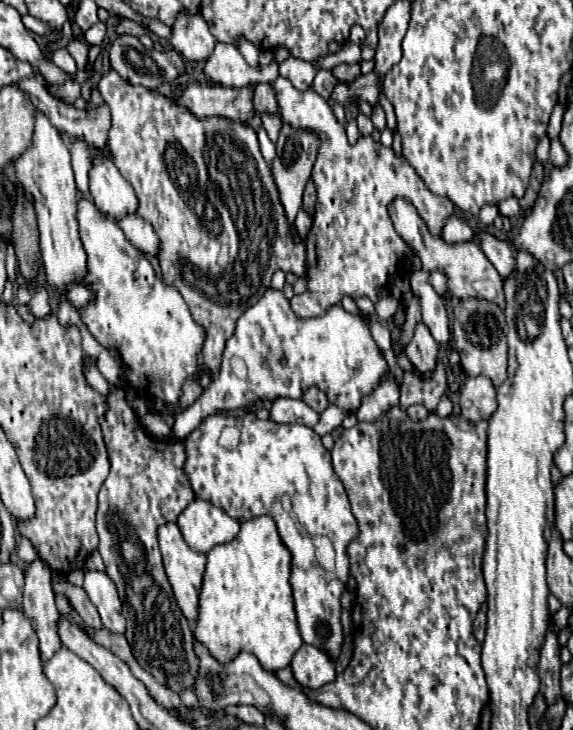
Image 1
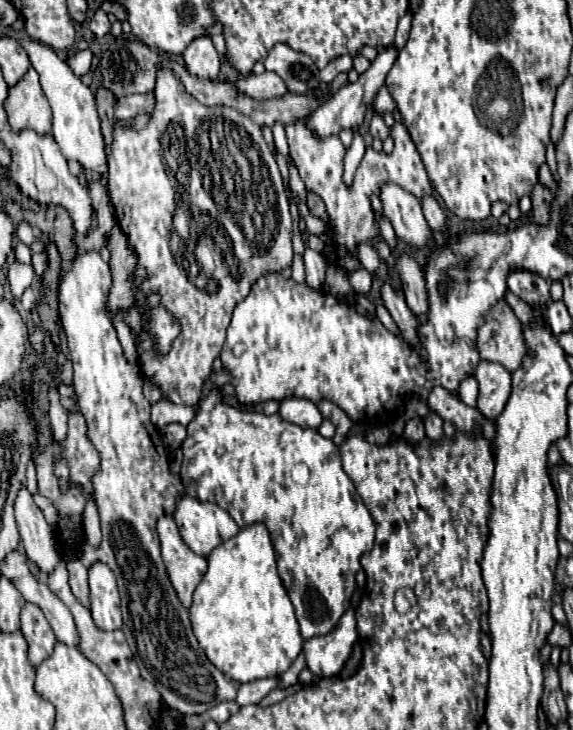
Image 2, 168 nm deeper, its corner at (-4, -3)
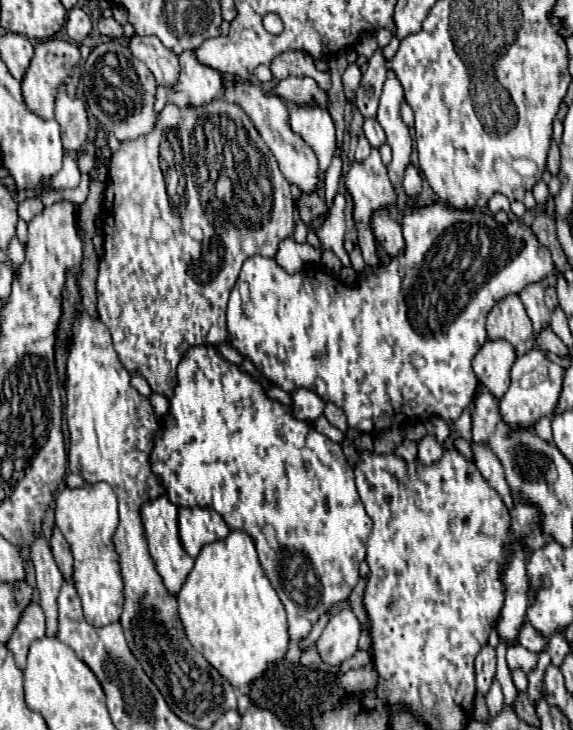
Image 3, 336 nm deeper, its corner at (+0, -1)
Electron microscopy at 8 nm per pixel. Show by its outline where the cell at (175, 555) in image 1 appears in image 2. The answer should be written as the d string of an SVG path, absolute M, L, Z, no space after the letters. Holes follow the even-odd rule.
M164 515L156 523L156 531L162 547L162 561L166 565L170 583L174 585L178 599L184 607L190 607L192 593L206 573L206 559L196 555L180 537L172 515Z

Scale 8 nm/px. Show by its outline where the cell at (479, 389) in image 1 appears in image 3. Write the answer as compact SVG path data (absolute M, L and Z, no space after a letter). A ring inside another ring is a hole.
M486 341L472 361L472 369L484 389L498 401L510 385L510 367L516 361L514 347L508 341Z

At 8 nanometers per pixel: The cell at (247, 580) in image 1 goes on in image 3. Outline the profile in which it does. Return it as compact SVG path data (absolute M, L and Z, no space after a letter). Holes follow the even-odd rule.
M230 531L226 539L206 545L176 599L192 647L238 689L248 687L254 677L262 677L288 651L290 635L284 605L268 581L248 533Z

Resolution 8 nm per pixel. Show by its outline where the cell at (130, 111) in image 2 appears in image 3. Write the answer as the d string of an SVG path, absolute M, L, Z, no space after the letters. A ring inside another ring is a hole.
M194 51L180 53L180 67L182 67L180 81L174 89L166 87L156 89L156 103L154 103L156 113L160 113L166 103L202 105L222 93L220 73L216 69L210 69L208 65L202 65L194 57Z

